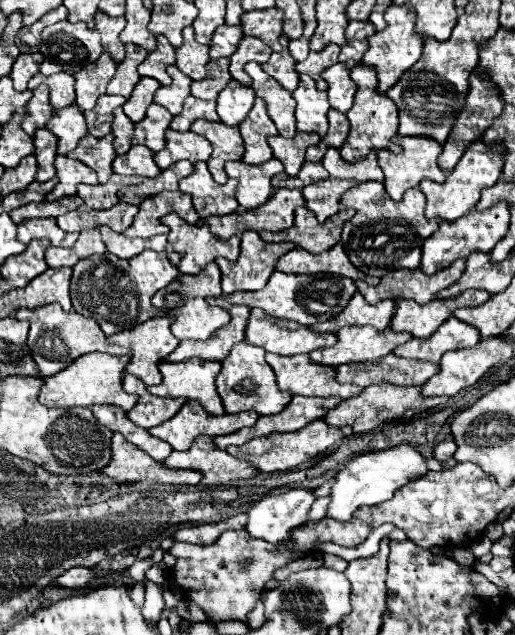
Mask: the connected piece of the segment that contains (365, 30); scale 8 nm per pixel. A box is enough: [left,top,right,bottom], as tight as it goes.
[340,21,374,63]

